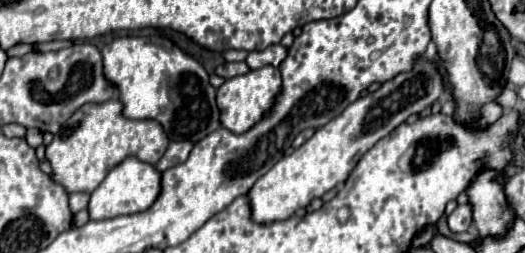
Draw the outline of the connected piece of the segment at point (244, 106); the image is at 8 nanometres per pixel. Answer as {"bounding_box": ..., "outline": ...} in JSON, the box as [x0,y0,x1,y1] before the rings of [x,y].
{"bounding_box":[217,66,281,134],"outline":[[[263,66],[259,70],[249,70],[247,74],[241,74],[237,78],[225,80],[217,88],[217,106],[219,106],[219,120],[221,126],[227,126],[235,134],[243,134],[253,124],[257,124],[263,114],[271,108],[273,98],[281,90],[281,76],[279,70],[273,66]]]}

